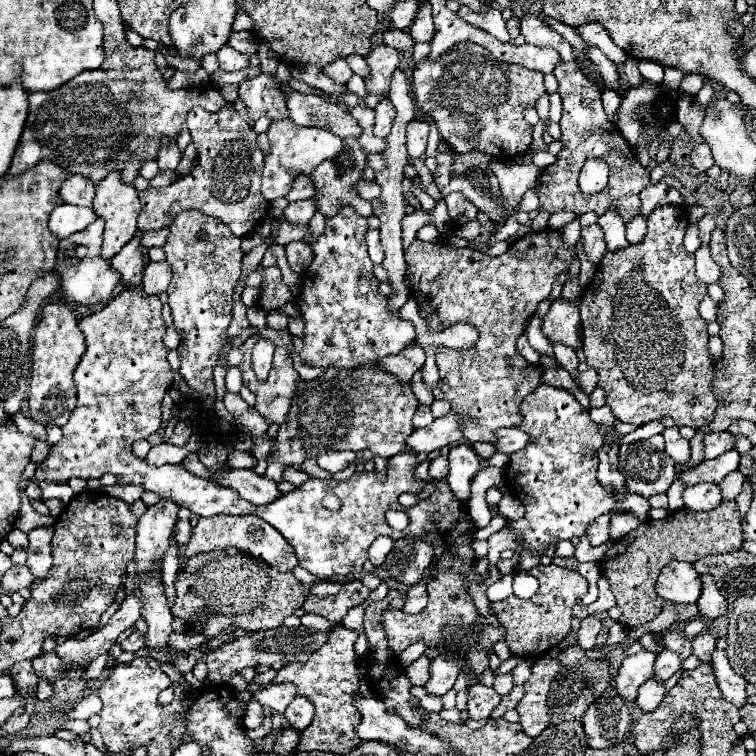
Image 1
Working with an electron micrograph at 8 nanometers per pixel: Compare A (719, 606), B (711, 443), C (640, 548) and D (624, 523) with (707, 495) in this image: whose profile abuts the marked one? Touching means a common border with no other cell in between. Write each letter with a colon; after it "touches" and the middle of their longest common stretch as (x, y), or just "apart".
A: apart
B: apart
C: touches (703, 510)
D: apart

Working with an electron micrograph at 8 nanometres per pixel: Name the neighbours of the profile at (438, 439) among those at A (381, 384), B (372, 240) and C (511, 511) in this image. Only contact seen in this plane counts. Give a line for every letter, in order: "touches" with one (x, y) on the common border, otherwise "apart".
A: touches (407, 437)
B: apart
C: apart

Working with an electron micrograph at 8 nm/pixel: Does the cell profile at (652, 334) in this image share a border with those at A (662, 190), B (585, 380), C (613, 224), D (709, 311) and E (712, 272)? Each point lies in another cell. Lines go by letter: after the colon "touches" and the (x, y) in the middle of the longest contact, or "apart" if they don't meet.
A: touches (666, 205)
B: touches (595, 371)
C: touches (617, 250)
D: touches (698, 310)
E: touches (695, 272)

